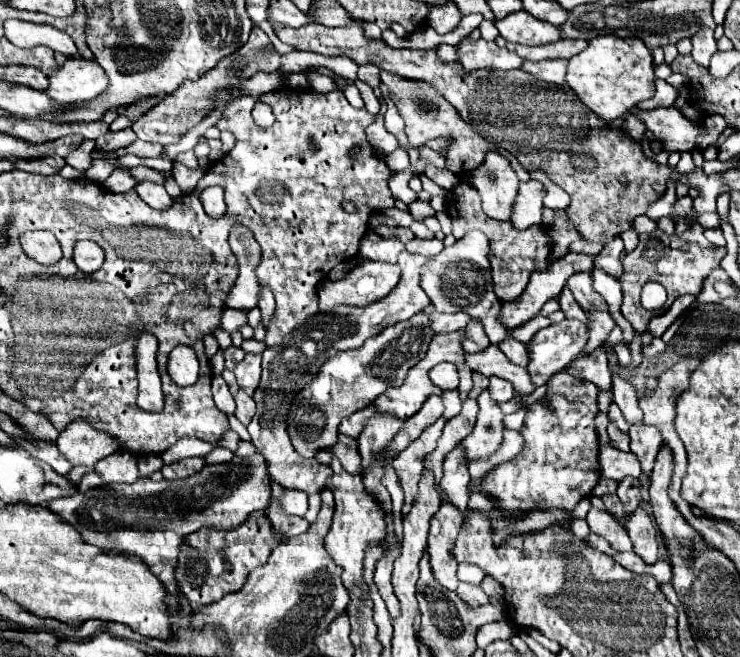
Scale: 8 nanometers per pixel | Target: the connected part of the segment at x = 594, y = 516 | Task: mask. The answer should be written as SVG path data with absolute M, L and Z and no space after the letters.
M591 507L589 515L587 515L587 525L589 525L591 533L597 533L603 539L607 539L615 551L633 549L633 545L629 543L627 531L607 511L599 511L599 509Z

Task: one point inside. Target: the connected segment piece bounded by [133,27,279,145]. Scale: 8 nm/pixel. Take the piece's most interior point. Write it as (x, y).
(168, 121)

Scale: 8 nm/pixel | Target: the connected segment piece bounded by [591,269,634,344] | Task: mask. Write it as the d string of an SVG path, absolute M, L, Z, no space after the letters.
M593 269L591 277L593 277L593 289L605 299L611 317L623 331L624 342L629 344L634 337L634 329L621 314L623 301L621 283L615 277L611 277L605 271L601 271L601 269Z

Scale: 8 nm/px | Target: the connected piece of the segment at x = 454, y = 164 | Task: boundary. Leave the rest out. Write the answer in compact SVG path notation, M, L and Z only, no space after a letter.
M381 71L381 83L387 85L389 97L393 99L395 107L399 109L399 115L405 119L405 133L407 133L407 139L411 145L421 147L421 145L425 145L425 141L437 139L437 137L453 139L453 149L449 149L449 153L447 153L449 171L453 171L453 173L473 171L475 167L479 167L483 163L485 153L495 149L487 139L479 137L473 131L473 127L459 117L457 109L447 99L443 99L443 95L433 85L429 85L425 81L403 79L389 71Z

